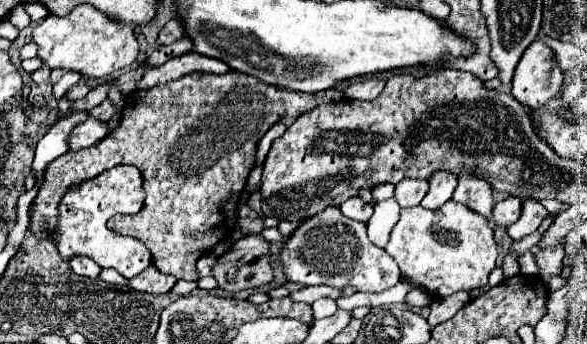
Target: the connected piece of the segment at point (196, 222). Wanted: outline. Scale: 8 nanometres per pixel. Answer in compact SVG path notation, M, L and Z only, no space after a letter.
M195 72L169 84L161 84L149 90L135 90L127 96L121 124L115 128L115 132L107 134L103 140L99 140L89 148L59 156L45 168L43 184L31 206L33 228L39 228L39 232L53 234L59 200L63 198L65 190L71 184L83 182L87 178L95 178L103 170L109 170L119 164L133 164L141 170L145 178L145 188L147 188L145 206L137 214L117 214L111 217L107 227L123 236L141 240L151 250L153 264L163 274L173 274L175 278L183 278L183 280L197 280L197 272L195 272L197 260L207 250L211 250L219 238L225 238L233 232L233 226L237 222L239 196L255 164L255 150L261 136L285 114L301 116L319 104L339 102L339 100L343 100L339 90L313 92L313 94L287 92L281 88L271 88L269 84L263 84L261 80L255 80L243 72L229 72L223 76Z

